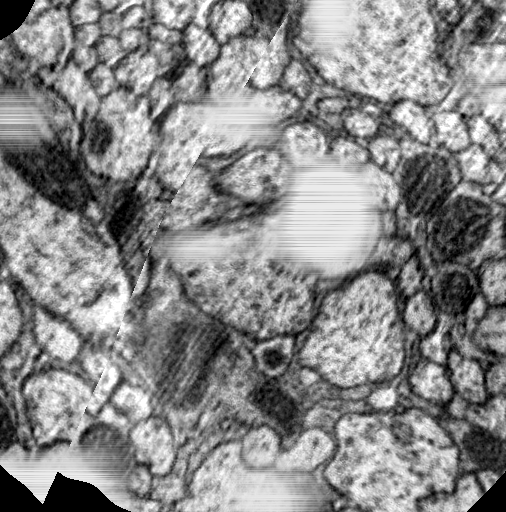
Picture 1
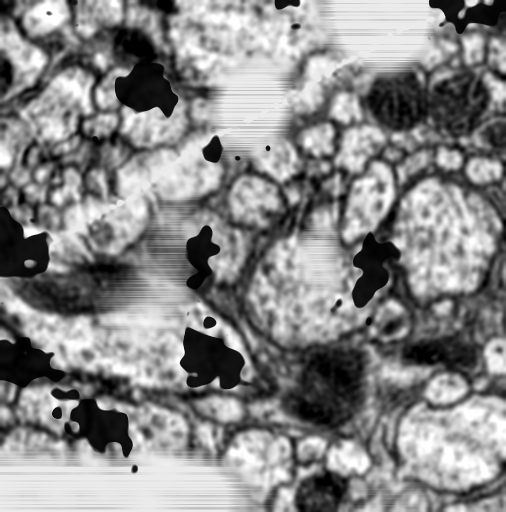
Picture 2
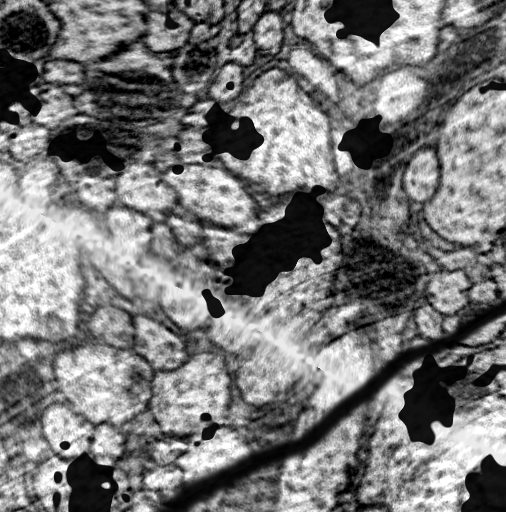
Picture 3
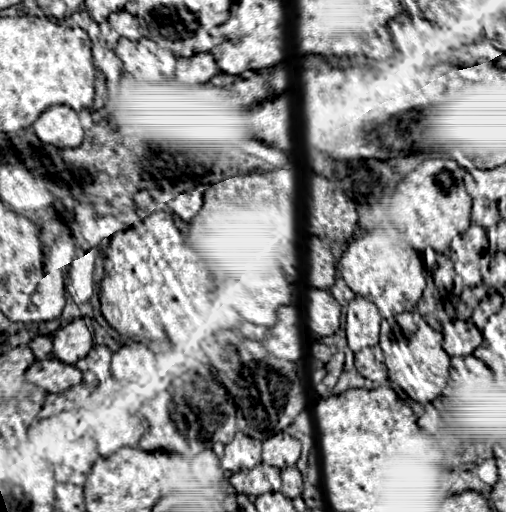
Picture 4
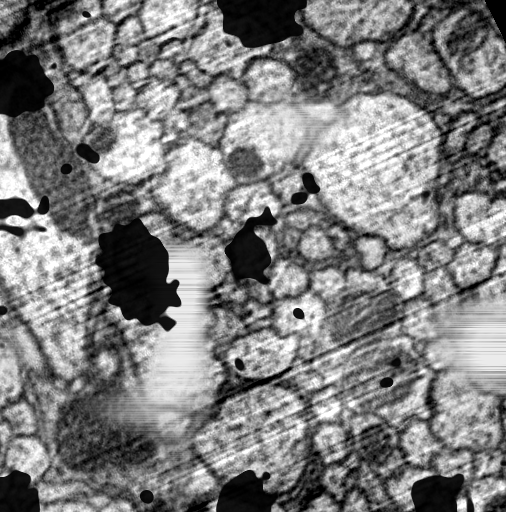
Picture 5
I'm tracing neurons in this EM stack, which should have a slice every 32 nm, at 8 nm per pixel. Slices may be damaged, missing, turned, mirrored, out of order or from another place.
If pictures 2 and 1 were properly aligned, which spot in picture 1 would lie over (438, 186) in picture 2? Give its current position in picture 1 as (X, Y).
(386, 296)

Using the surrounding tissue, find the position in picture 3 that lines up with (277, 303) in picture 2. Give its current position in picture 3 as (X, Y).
(295, 299)

